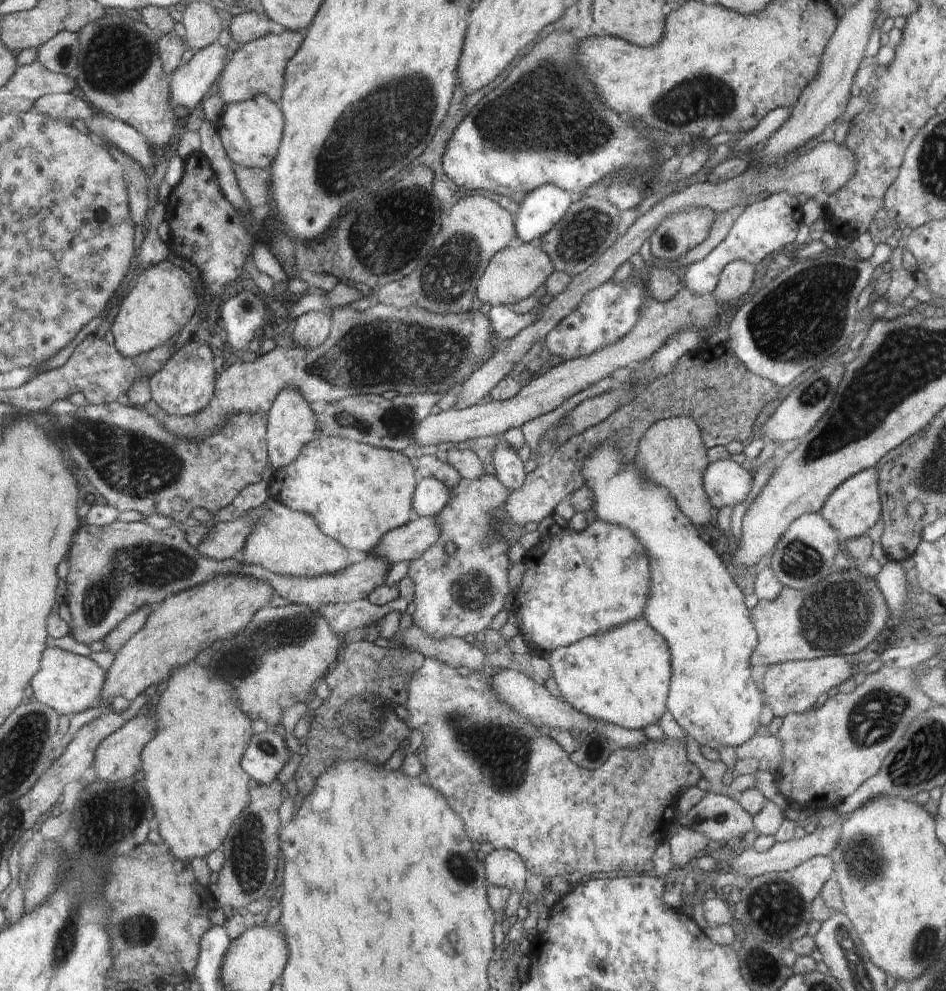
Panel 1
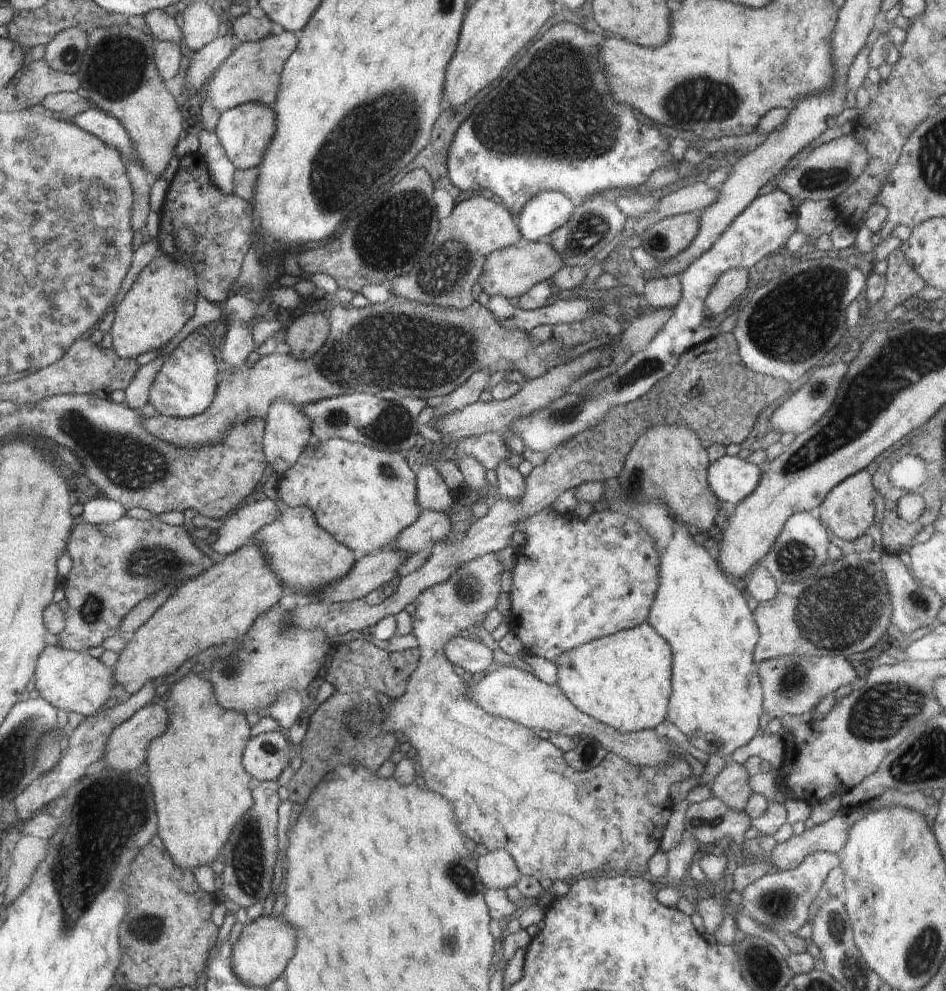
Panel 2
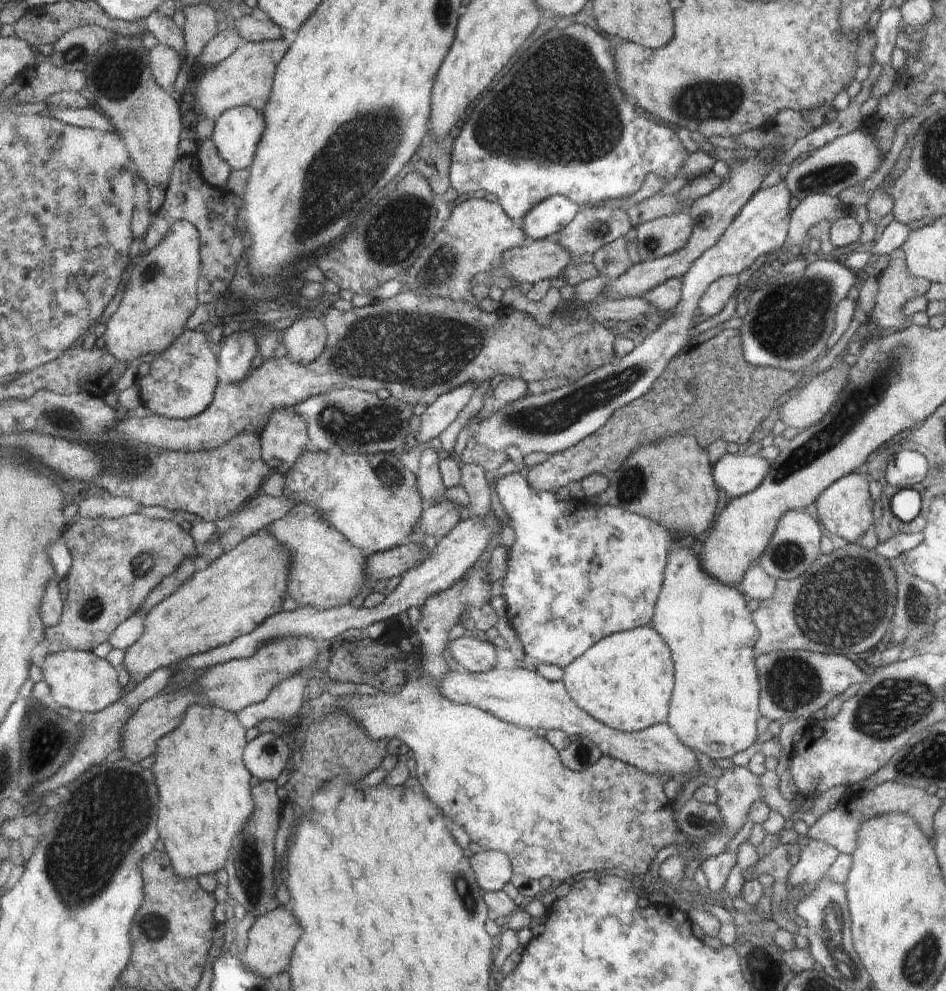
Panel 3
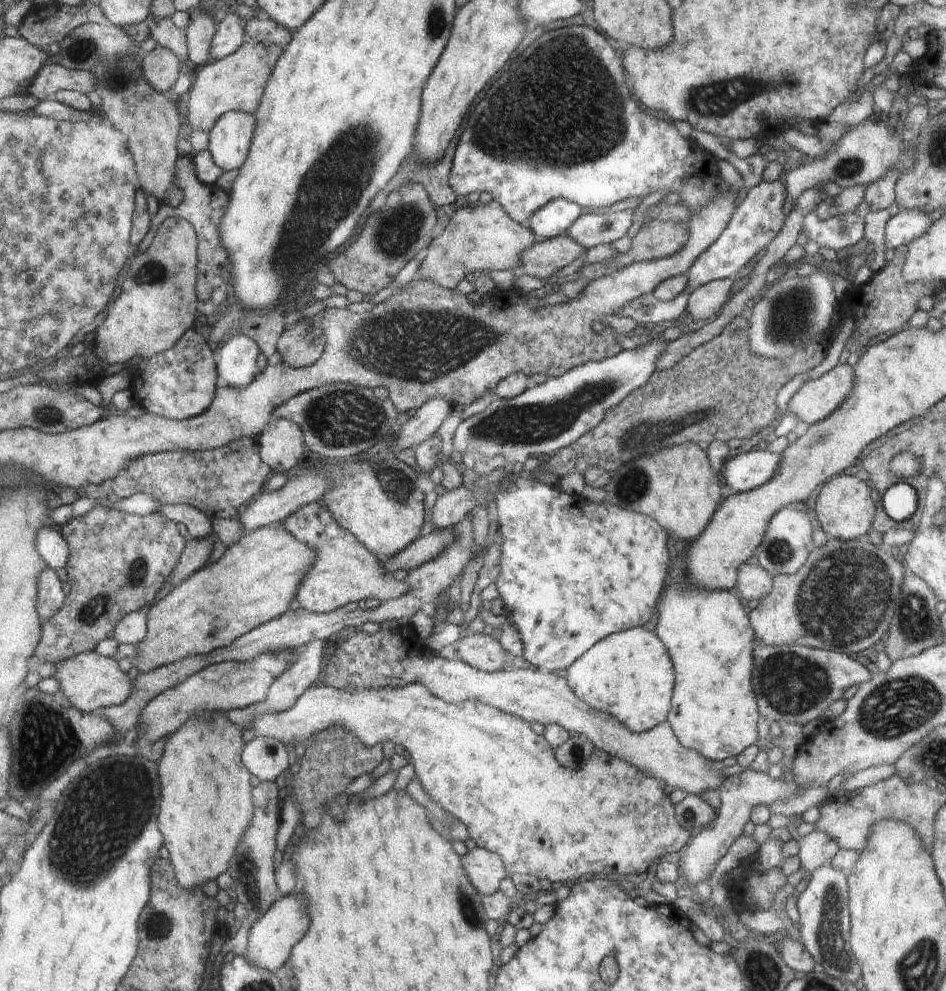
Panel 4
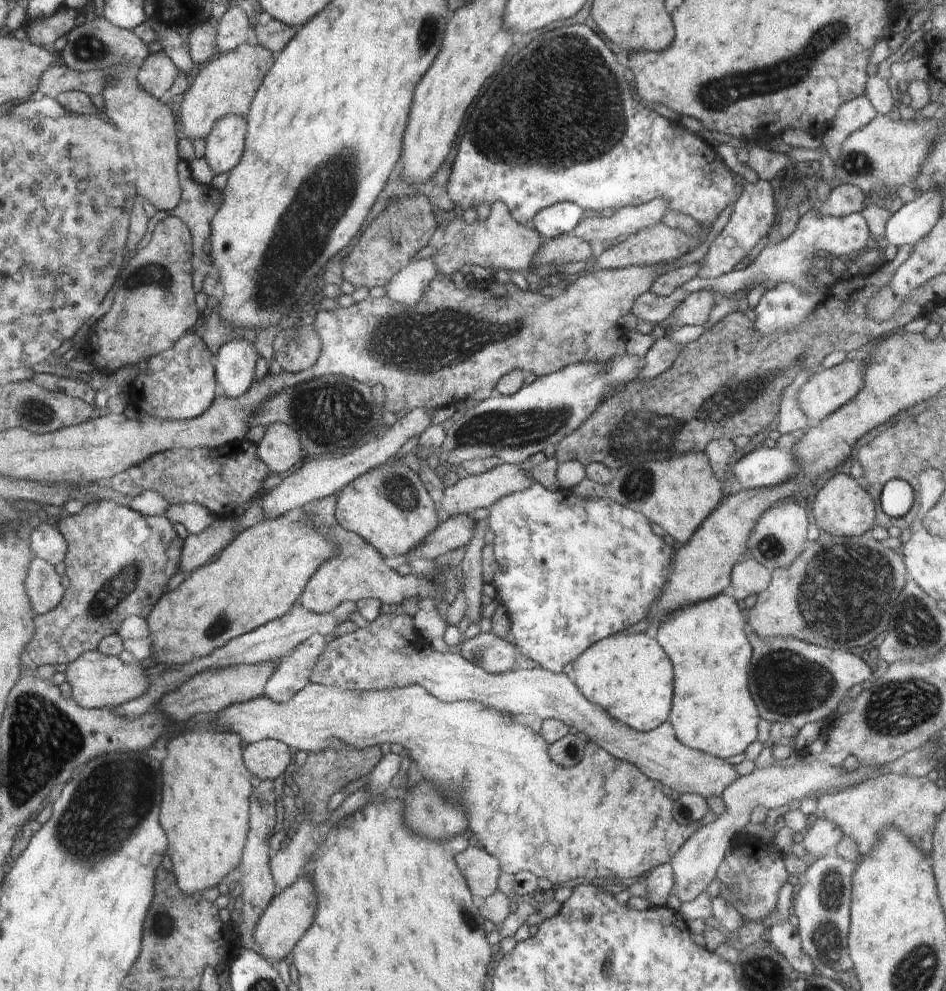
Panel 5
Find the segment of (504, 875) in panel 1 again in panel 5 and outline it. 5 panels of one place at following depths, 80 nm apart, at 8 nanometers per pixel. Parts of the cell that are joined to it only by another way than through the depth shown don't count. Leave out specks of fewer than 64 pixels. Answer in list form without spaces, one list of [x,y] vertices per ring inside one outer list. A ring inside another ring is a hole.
[[[469,846],[464,852],[455,855],[455,861],[458,861],[475,897],[484,900],[494,894],[501,869],[494,855],[483,847]]]

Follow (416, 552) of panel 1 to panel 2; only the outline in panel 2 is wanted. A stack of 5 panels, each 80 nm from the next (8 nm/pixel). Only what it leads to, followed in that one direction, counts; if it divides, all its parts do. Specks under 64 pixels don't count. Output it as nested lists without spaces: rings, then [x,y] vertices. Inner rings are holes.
[[[422,509],[421,517],[390,544],[400,553],[411,556],[414,552],[420,552],[444,541],[451,531],[451,526],[448,514]]]

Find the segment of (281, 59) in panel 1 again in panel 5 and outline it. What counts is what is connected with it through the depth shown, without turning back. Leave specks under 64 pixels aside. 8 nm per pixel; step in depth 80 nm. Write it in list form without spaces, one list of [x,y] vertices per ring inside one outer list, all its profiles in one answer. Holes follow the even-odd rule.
[[[244,43],[233,51],[219,54],[218,58],[202,68],[192,85],[180,97],[182,103],[179,120],[182,121],[183,131],[188,139],[191,141],[208,137],[214,125],[230,113],[246,118],[258,88],[276,62],[276,56],[274,51],[264,46]]]

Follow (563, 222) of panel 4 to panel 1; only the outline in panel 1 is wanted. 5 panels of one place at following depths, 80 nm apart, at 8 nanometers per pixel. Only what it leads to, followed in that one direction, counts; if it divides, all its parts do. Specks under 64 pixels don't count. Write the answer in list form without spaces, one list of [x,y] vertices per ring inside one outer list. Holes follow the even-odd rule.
[[[551,184],[540,185],[525,196],[519,211],[514,215],[515,234],[522,243],[538,243],[541,236],[546,234],[546,231],[549,231],[551,226],[554,226],[566,214],[572,203],[570,193],[567,193],[566,190]]]

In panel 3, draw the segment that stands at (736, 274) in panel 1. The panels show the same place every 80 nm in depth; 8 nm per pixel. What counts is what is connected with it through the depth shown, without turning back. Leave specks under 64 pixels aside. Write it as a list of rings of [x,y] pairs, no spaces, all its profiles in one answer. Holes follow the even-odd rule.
[[[728,275],[716,279],[699,299],[699,308],[703,318],[710,318],[718,314],[725,306],[727,300],[736,293],[741,285],[738,275]]]

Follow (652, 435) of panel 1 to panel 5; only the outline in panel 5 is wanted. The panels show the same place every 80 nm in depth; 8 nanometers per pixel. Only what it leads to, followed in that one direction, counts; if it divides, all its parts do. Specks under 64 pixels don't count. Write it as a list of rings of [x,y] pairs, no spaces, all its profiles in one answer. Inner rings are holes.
[[[686,451],[666,460],[621,466],[614,471],[607,485],[600,486],[585,478],[572,492],[585,499],[602,495],[611,498],[622,506],[642,513],[678,542],[687,543],[705,518],[724,500],[726,493],[722,487],[705,453]]]

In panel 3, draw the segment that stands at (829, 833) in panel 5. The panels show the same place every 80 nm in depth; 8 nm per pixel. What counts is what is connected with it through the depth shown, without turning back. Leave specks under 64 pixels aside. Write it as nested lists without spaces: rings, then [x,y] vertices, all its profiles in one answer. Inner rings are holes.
[[[783,829],[775,844],[799,844],[798,862],[789,870],[787,887],[792,889],[790,900],[781,902],[780,912],[796,919],[796,904],[813,893],[839,852],[825,842],[800,836],[794,829]]]

